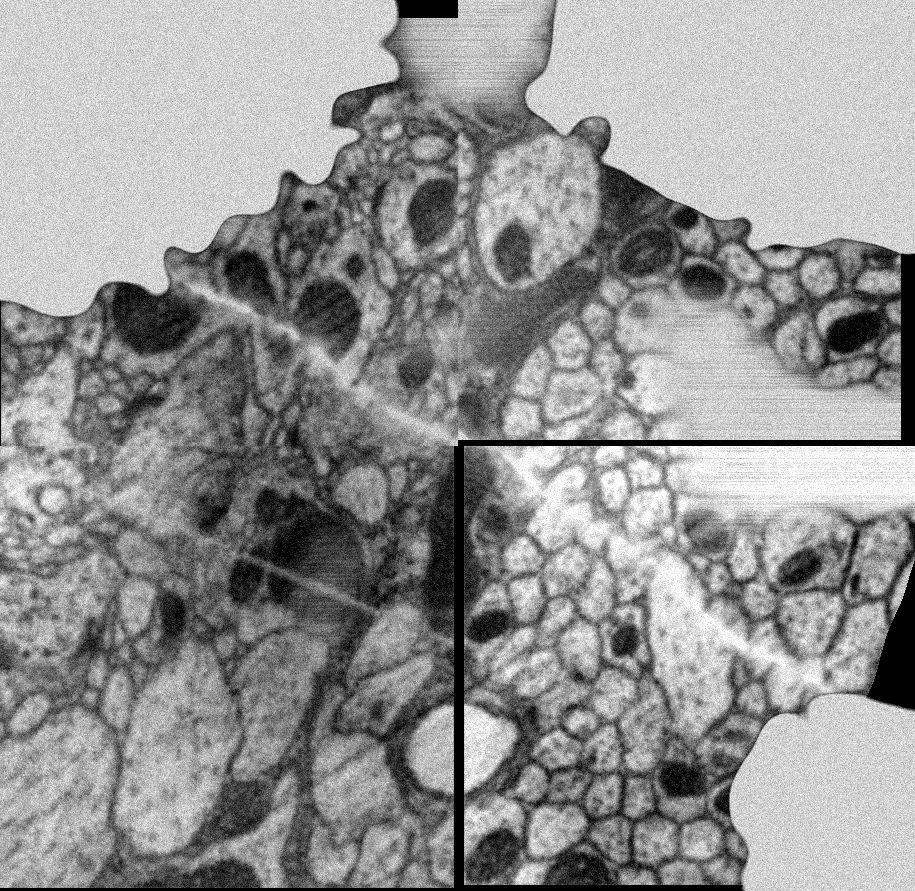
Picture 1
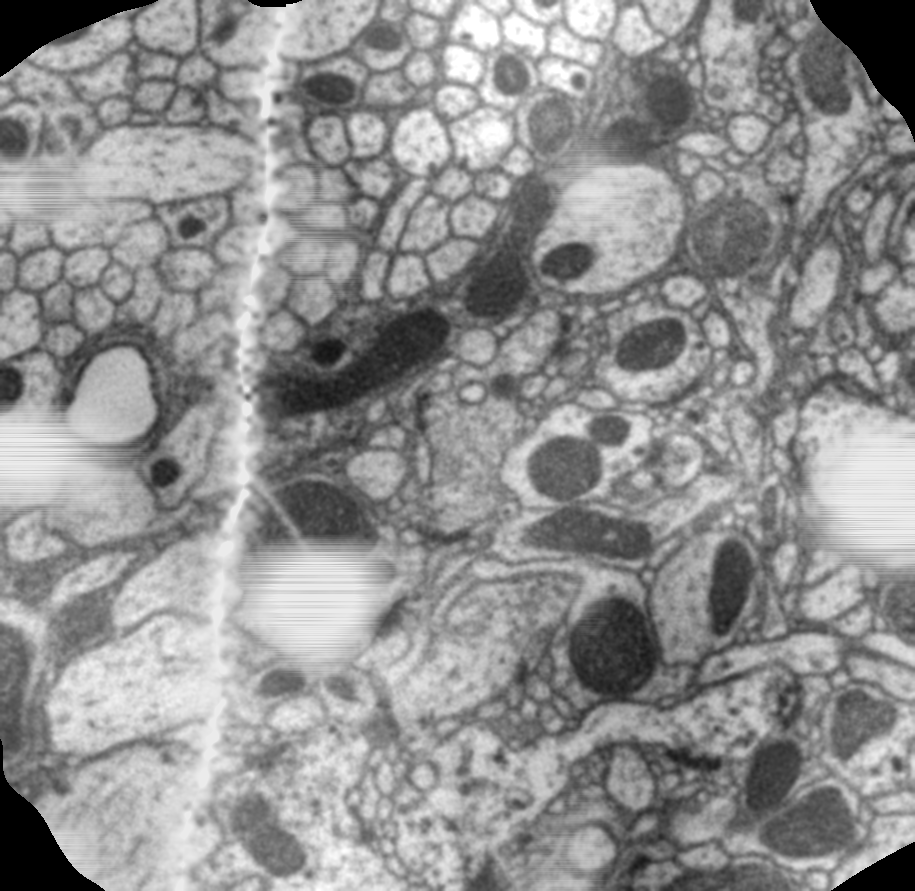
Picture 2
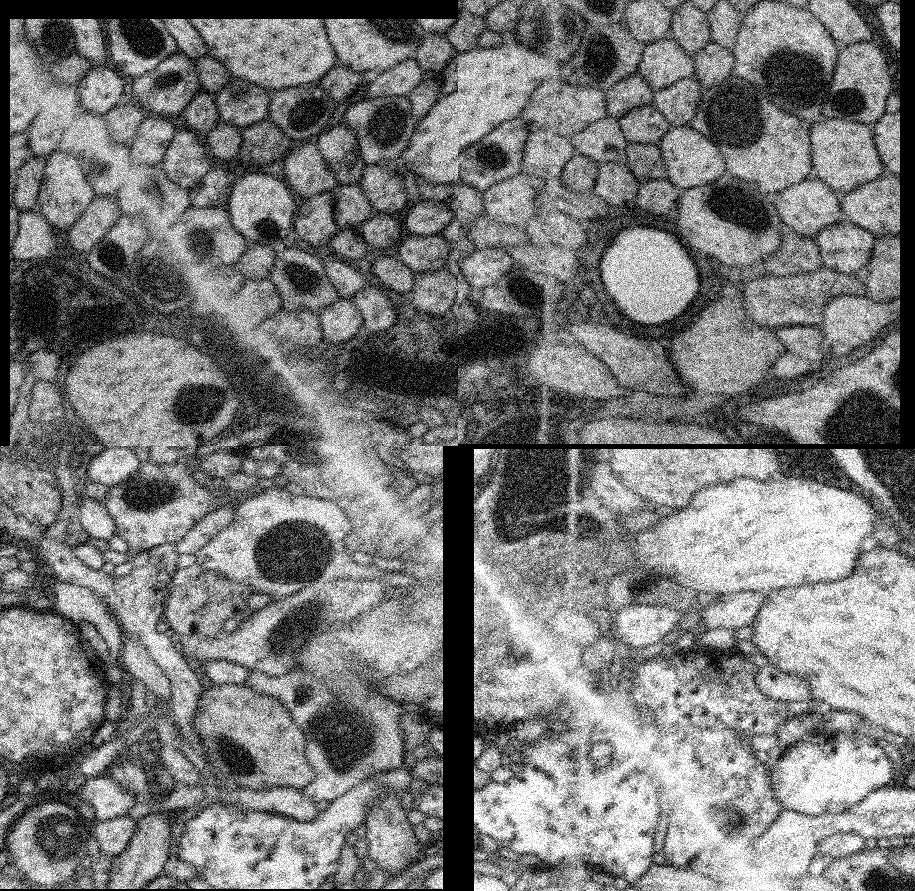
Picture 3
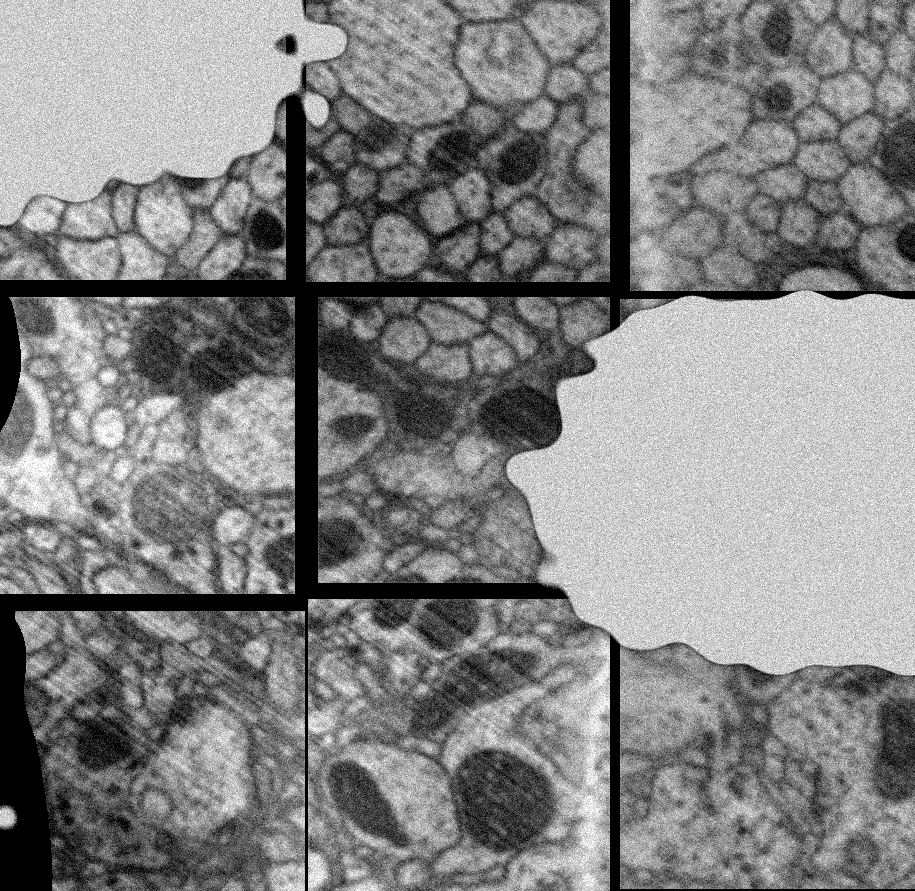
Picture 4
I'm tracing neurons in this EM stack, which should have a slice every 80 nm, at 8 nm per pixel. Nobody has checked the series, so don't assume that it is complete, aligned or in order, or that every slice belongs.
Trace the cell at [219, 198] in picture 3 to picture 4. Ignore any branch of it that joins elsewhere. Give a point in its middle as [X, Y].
[348, 227]

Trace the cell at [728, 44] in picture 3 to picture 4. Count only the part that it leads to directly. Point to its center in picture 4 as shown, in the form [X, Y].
[901, 51]

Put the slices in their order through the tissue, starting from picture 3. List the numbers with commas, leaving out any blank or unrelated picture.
3, 1, 2, 4

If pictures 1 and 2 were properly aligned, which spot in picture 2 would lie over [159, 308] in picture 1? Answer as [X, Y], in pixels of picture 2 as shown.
[616, 644]

